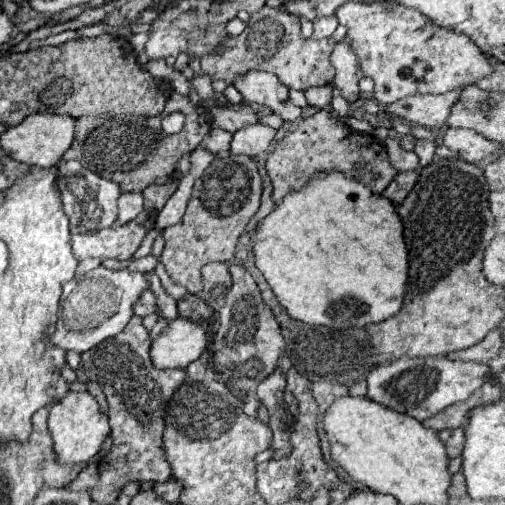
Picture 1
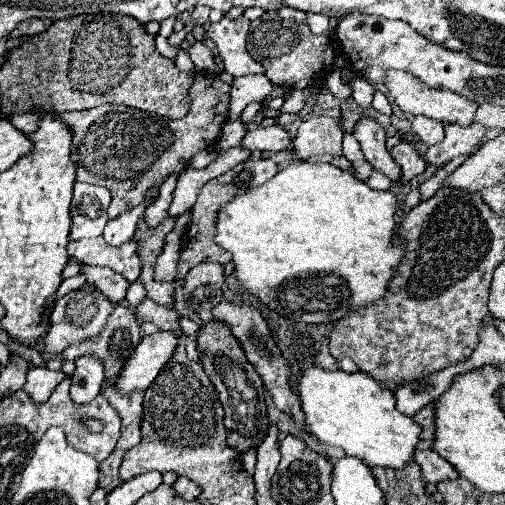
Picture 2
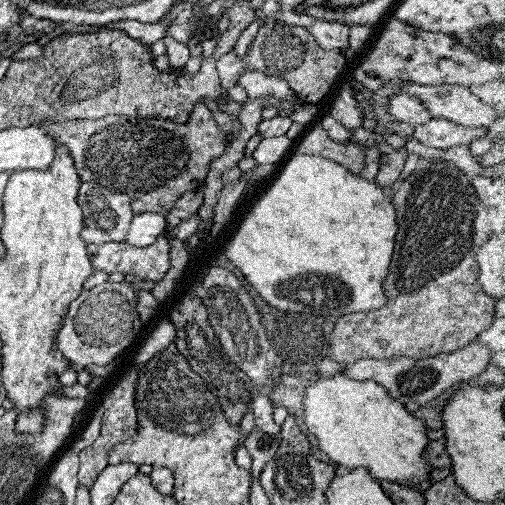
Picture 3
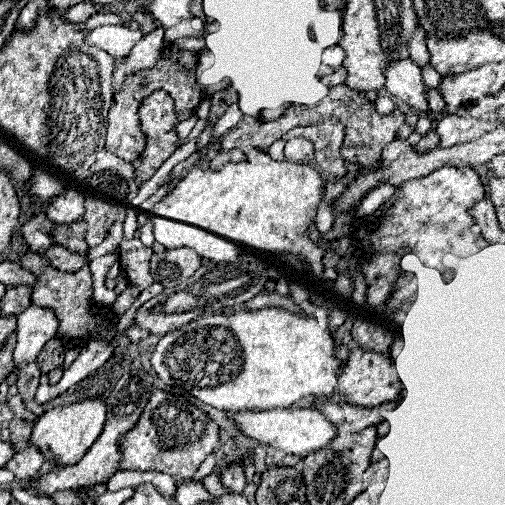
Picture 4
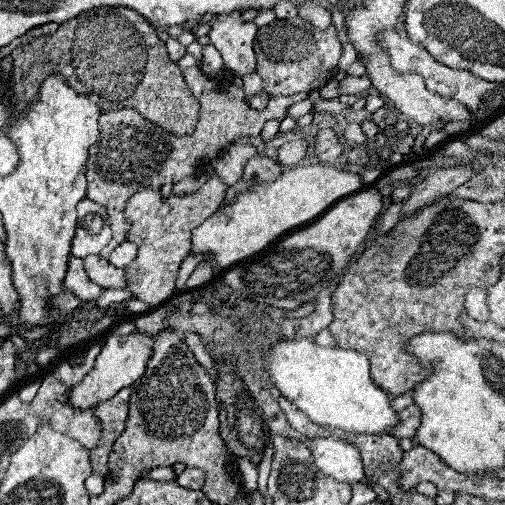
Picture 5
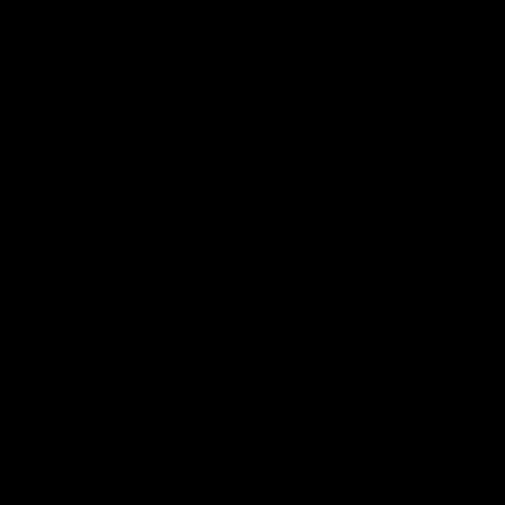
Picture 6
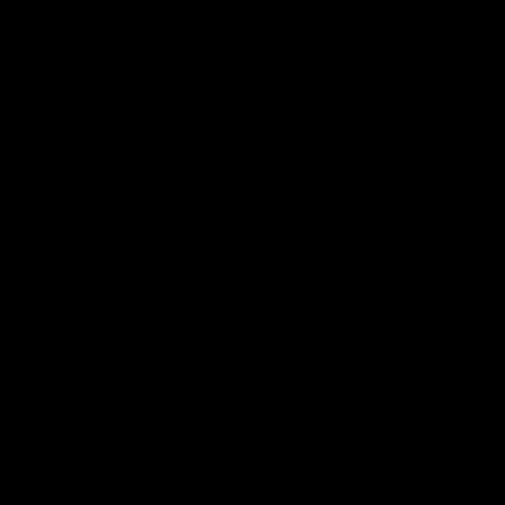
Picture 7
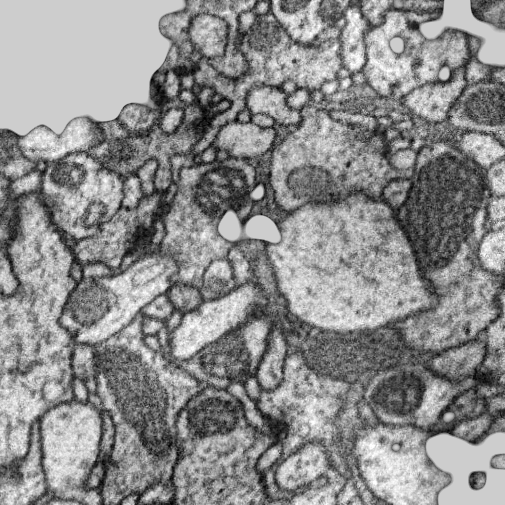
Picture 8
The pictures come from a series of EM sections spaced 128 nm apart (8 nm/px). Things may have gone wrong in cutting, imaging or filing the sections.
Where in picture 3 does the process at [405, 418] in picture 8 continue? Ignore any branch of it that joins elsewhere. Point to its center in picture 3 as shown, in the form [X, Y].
[415, 382]

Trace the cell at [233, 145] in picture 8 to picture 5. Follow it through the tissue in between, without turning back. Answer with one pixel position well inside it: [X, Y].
[291, 153]

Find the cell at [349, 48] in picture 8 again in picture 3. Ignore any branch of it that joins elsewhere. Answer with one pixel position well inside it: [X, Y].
[345, 110]

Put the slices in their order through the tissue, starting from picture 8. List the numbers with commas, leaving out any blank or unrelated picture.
8, 1, 3, 2, 5, 4

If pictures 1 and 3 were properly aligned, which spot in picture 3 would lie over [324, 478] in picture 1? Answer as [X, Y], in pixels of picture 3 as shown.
[316, 472]

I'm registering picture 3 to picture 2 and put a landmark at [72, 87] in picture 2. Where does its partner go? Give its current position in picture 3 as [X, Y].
[79, 92]

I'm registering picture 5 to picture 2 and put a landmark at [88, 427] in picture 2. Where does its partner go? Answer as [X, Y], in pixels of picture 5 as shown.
[81, 415]

